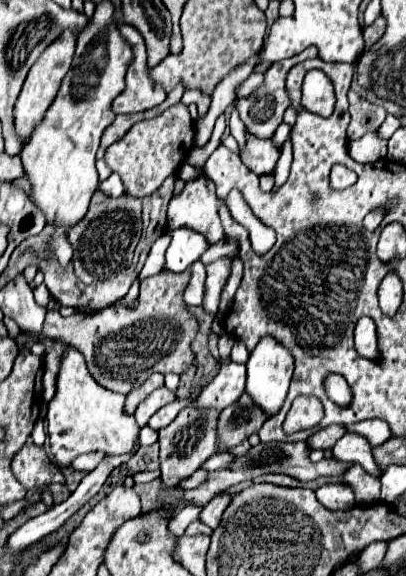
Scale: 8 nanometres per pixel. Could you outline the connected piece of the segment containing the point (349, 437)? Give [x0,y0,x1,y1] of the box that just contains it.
[333,431,381,477]

